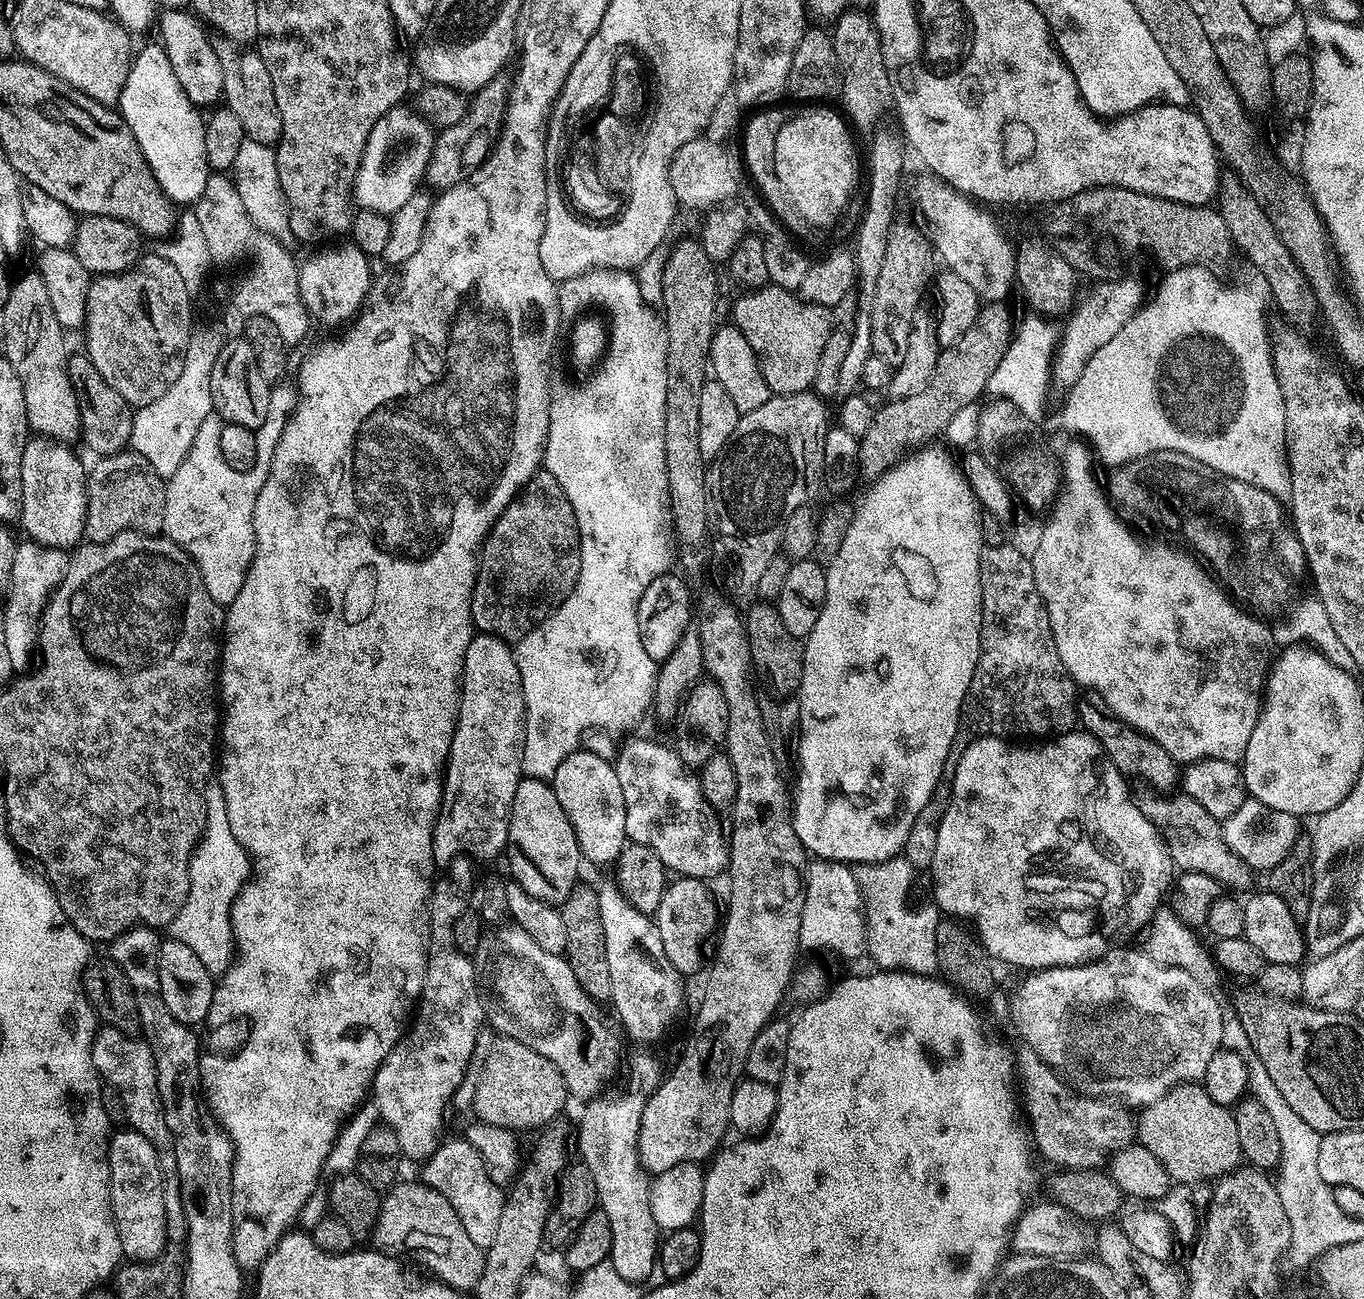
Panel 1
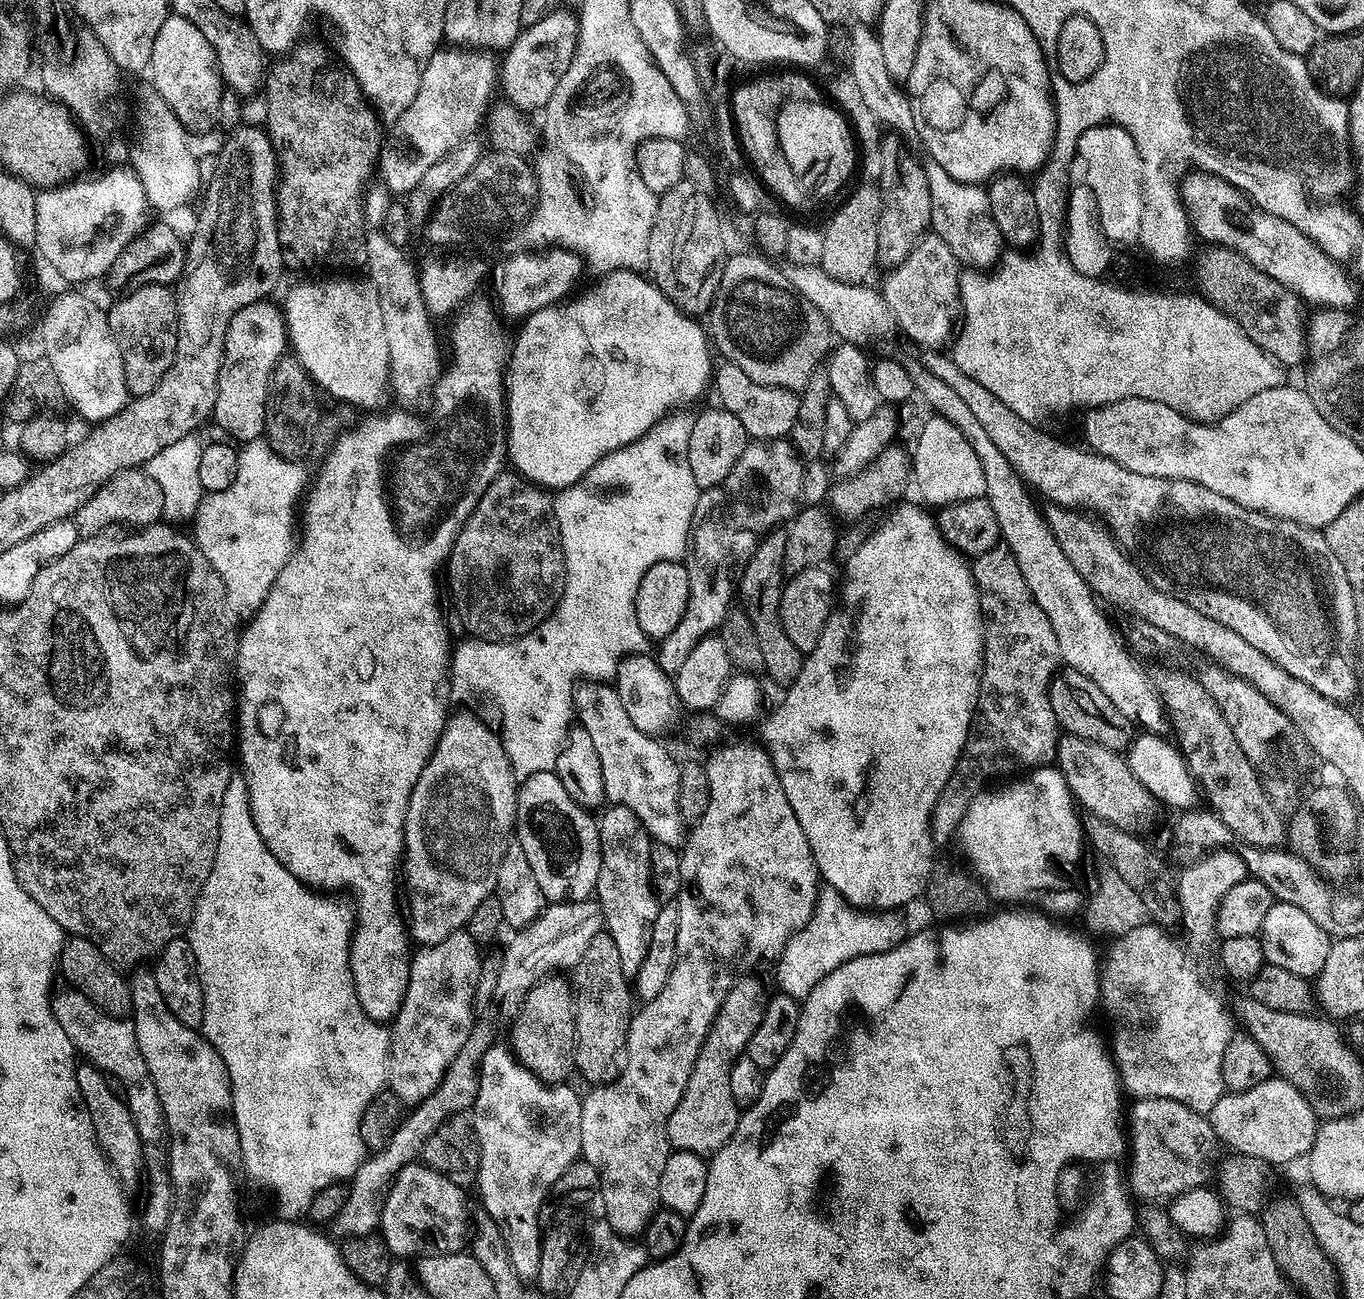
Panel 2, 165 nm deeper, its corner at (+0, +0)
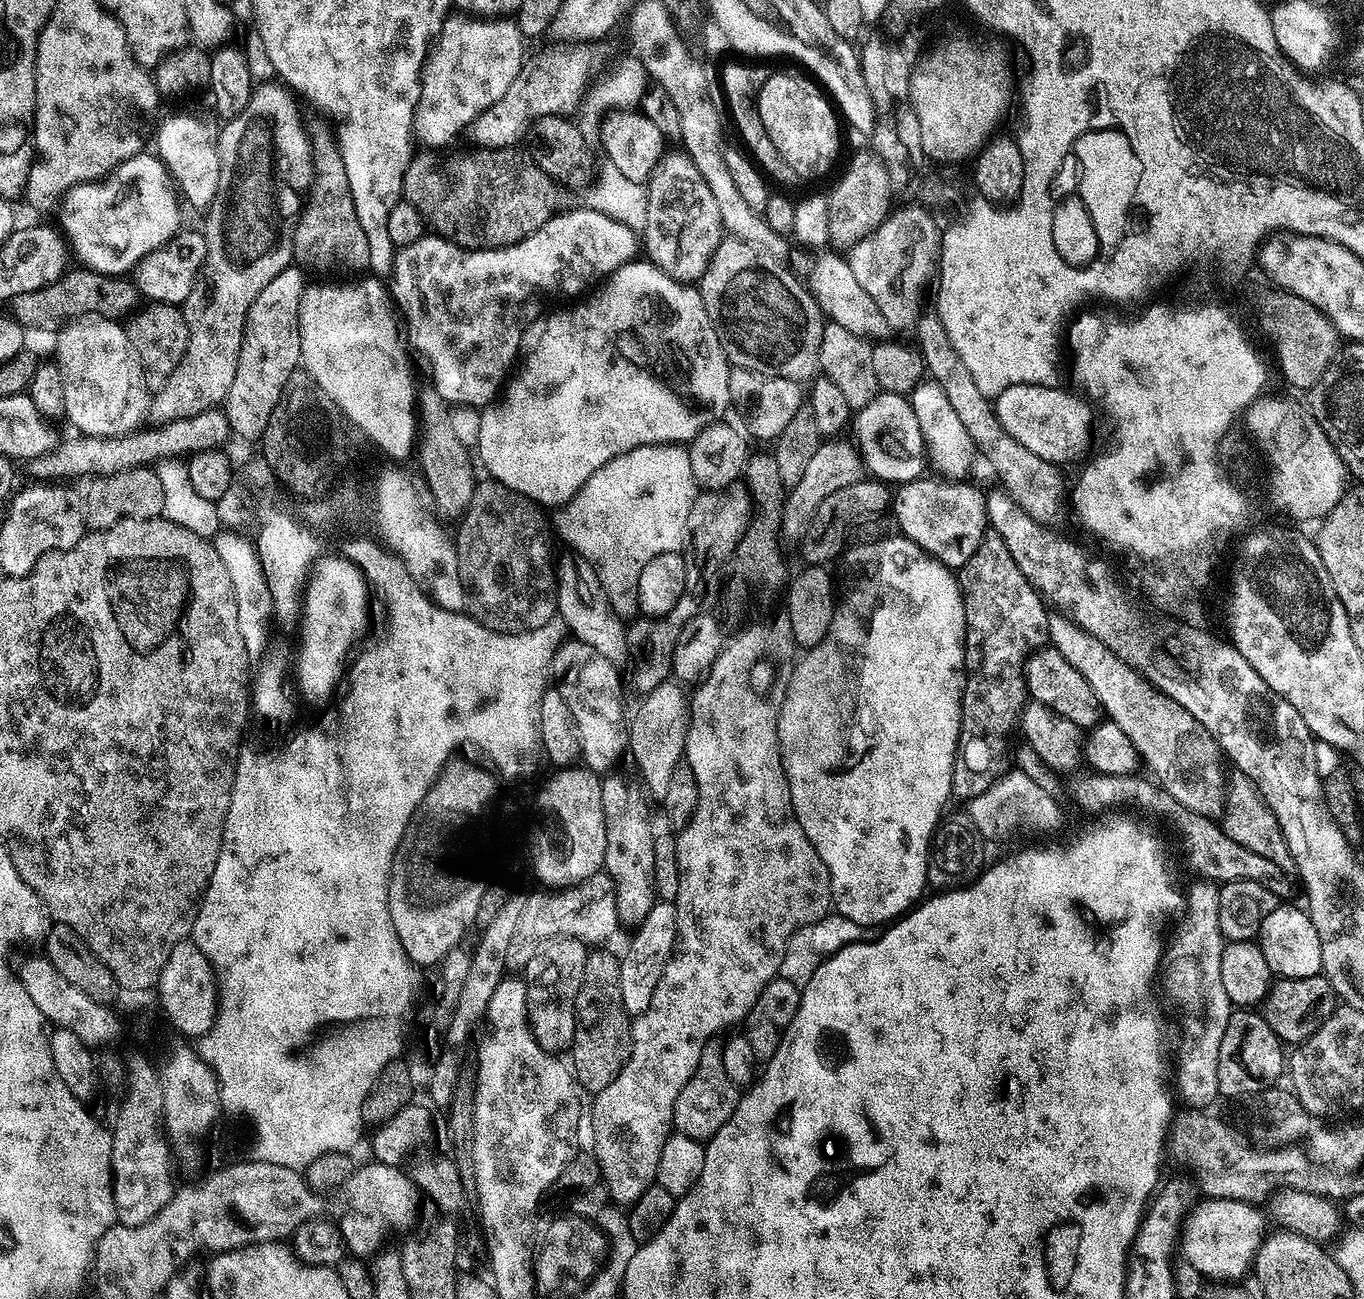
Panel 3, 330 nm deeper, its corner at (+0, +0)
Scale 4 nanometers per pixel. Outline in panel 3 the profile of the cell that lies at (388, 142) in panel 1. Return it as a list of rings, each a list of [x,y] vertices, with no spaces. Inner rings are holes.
[[[455,14],[445,19],[440,35],[434,41],[434,47],[429,51],[428,59],[424,61],[424,70],[420,77],[420,97],[416,107],[416,116],[412,120],[414,136],[420,140],[425,149],[444,150],[448,143],[467,129],[472,121],[482,114],[510,87],[510,82],[518,78],[526,59],[524,44],[526,38],[520,32],[520,27],[512,18],[485,18],[480,14]]]

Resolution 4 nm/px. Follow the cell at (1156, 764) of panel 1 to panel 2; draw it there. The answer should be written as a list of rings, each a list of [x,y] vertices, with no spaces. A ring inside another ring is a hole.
[[[1071,670],[1061,671],[1052,677],[1048,697],[1056,720],[1067,735],[1106,746],[1112,752],[1123,753],[1131,747],[1134,739],[1133,721],[1124,717],[1122,710],[1118,710],[1118,706],[1114,706],[1114,702],[1110,702],[1110,698],[1106,698],[1106,694],[1102,694],[1094,682],[1090,682],[1090,678]]]

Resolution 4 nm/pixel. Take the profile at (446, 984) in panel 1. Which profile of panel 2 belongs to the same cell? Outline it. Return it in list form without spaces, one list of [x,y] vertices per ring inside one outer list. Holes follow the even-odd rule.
[[[466,930],[452,932],[437,944],[429,944],[419,949],[420,953],[411,957],[408,966],[408,989],[404,1001],[390,1024],[392,1049],[388,1059],[387,1087],[409,1105],[415,1106],[431,1095],[443,1080],[448,1067],[465,1045],[472,1024],[476,1021],[475,988],[478,986],[481,949],[470,938]]]

